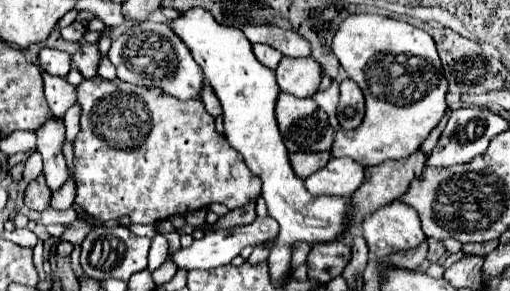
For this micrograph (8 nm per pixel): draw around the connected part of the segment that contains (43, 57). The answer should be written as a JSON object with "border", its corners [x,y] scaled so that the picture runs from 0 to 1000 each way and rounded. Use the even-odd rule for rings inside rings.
{"border":[[[82,168],[75,189],[75,223],[78,237],[102,251],[102,258],[122,258],[129,265],[141,223],[141,203],[133,182],[114,175],[114,168]]]}

